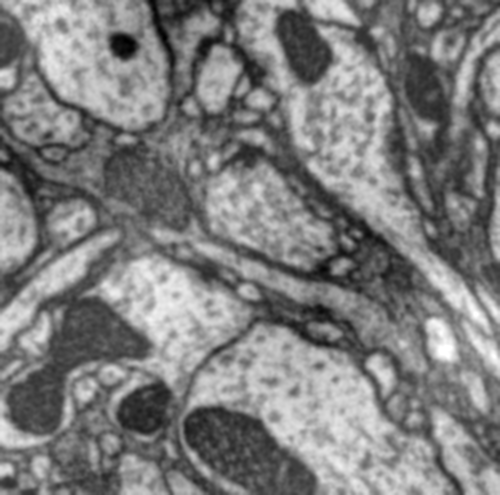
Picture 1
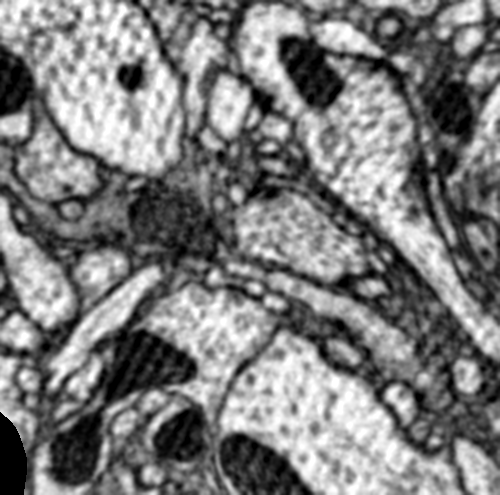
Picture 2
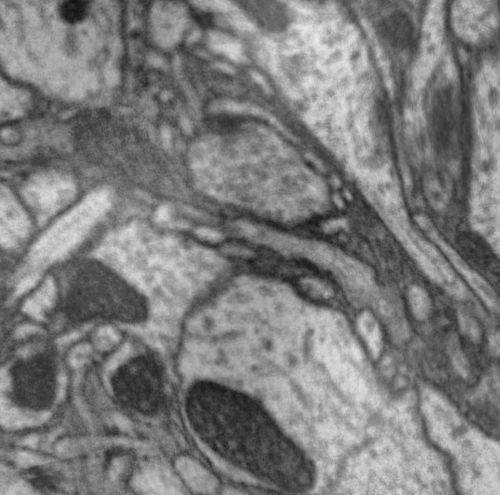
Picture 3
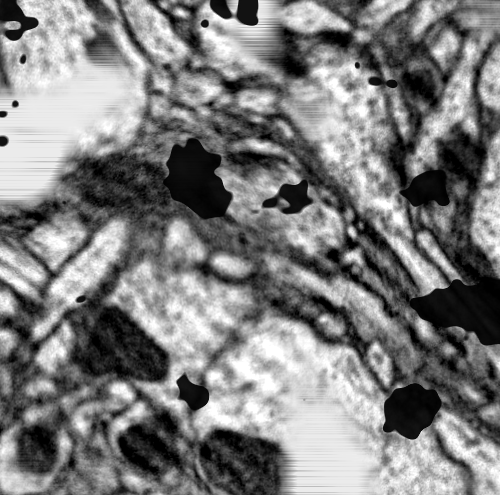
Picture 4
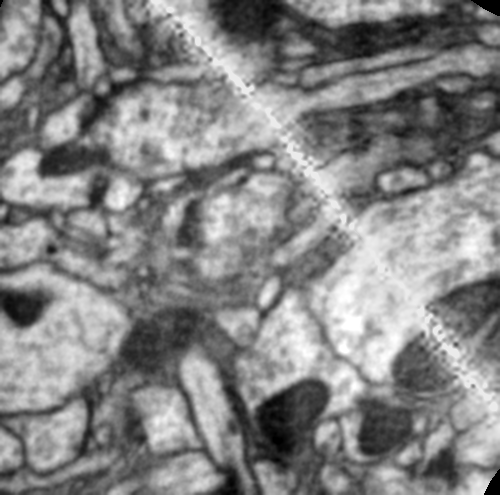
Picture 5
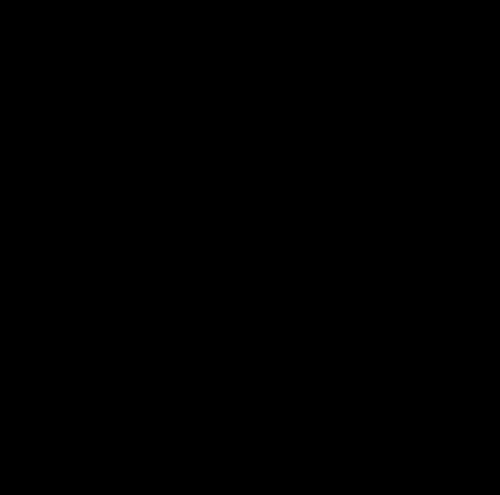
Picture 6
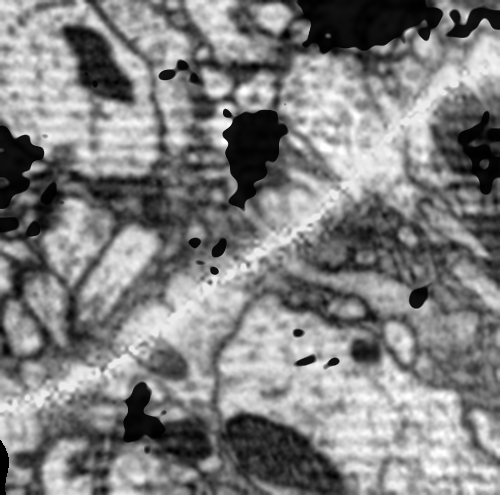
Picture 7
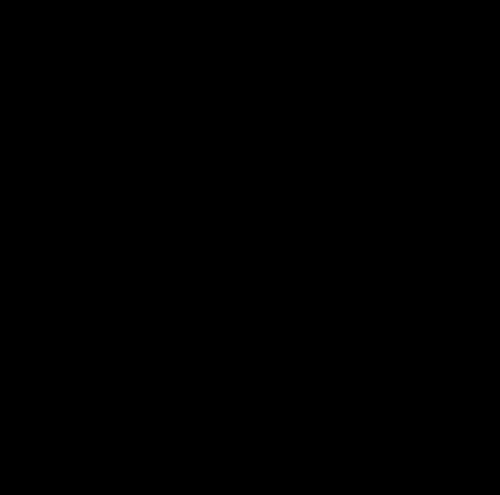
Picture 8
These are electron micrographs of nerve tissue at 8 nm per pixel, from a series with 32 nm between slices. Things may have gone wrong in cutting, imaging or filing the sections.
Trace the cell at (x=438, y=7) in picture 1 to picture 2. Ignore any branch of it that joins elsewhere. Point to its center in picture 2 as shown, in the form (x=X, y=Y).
(x=467, y=42)

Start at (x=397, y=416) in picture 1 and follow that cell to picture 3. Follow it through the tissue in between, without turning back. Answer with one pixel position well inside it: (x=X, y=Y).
(x=388, y=366)

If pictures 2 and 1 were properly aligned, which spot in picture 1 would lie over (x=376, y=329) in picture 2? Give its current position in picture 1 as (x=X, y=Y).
(x=352, y=302)

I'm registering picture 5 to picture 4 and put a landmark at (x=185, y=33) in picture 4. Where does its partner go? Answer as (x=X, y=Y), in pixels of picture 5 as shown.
(x=21, y=217)

